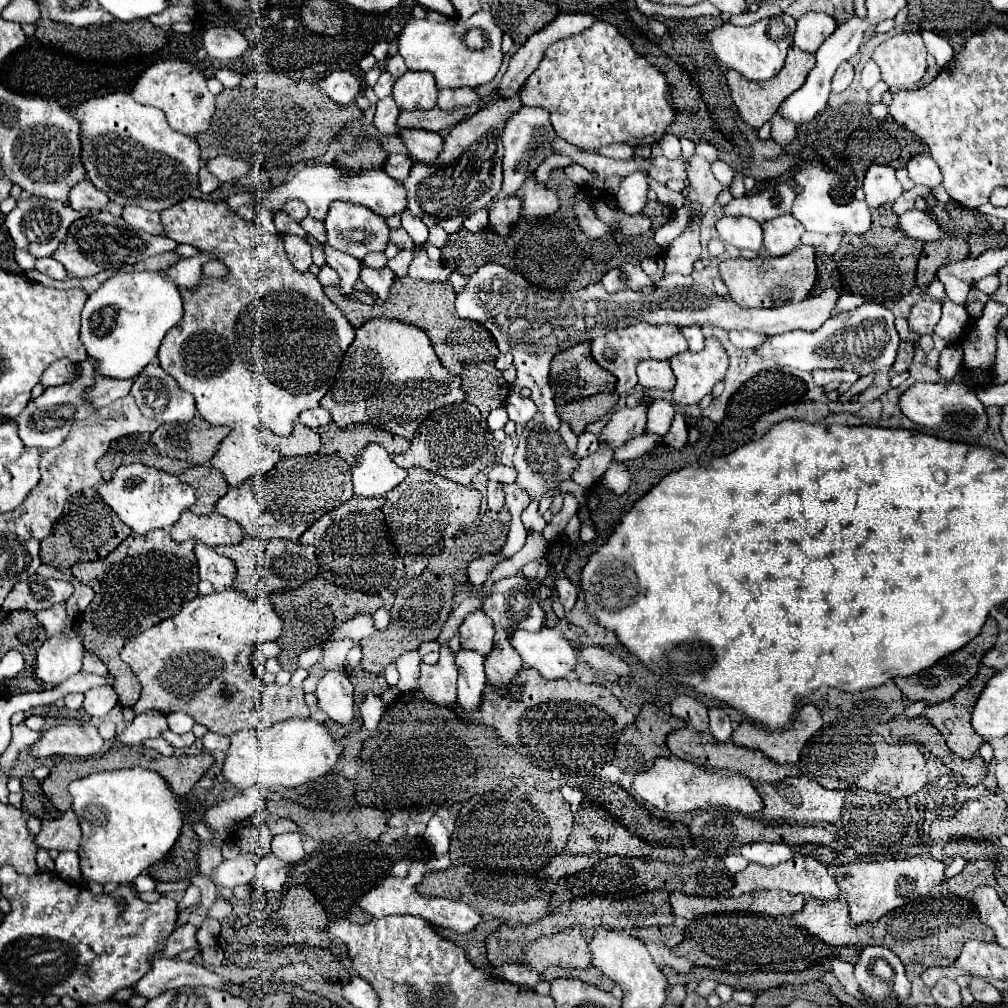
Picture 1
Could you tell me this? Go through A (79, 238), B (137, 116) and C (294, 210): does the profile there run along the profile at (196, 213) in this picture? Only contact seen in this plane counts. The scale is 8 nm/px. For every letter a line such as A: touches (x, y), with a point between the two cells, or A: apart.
A: touches (172, 238)
B: touches (180, 202)
C: apart

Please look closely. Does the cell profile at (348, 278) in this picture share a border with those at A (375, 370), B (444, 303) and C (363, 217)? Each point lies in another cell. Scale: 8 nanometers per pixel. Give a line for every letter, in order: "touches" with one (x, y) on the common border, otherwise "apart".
A: apart
B: touches (343, 293)
C: touches (342, 251)

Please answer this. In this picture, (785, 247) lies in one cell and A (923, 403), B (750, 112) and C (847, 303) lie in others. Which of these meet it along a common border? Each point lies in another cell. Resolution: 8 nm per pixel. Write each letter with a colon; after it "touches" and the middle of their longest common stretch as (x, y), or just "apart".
A: apart
B: apart
C: apart

